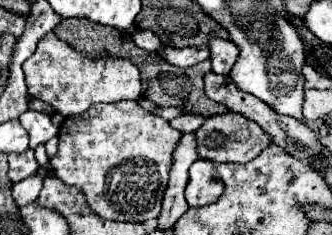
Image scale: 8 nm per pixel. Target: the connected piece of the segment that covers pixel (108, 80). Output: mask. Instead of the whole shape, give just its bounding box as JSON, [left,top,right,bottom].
[23,32,141,116]

